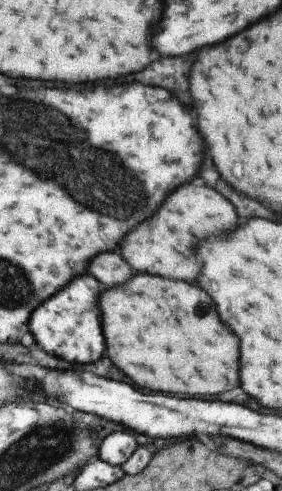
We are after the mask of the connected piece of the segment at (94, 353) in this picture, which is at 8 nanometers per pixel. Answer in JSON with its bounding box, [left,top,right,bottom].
[29,276,105,364]

